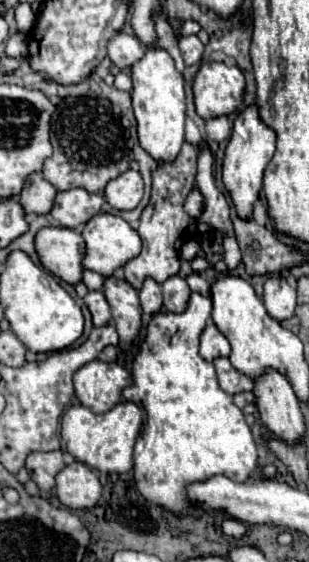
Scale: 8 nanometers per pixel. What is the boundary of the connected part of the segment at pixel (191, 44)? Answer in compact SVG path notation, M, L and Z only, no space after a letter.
M182 35L182 37L178 39L178 45L180 45L180 51L182 51L184 63L186 63L188 67L200 63L202 53L204 53L204 45L202 45L202 41L198 39L198 35Z

